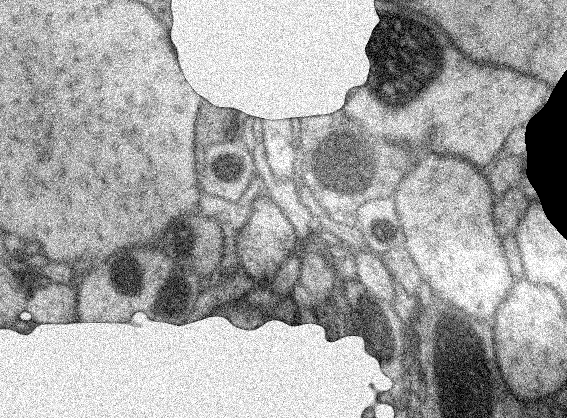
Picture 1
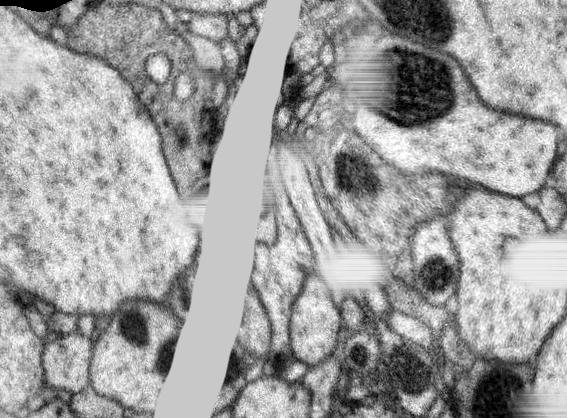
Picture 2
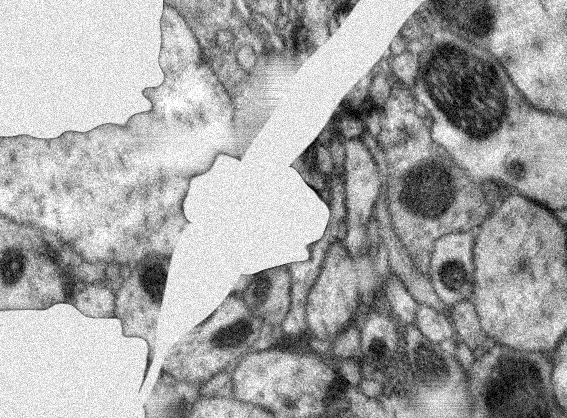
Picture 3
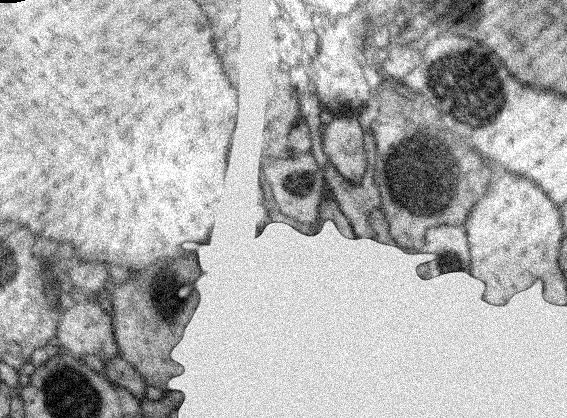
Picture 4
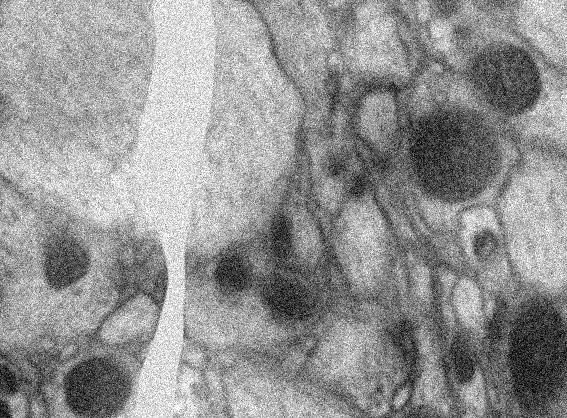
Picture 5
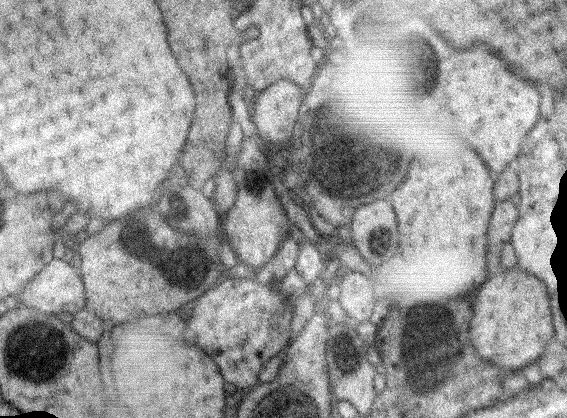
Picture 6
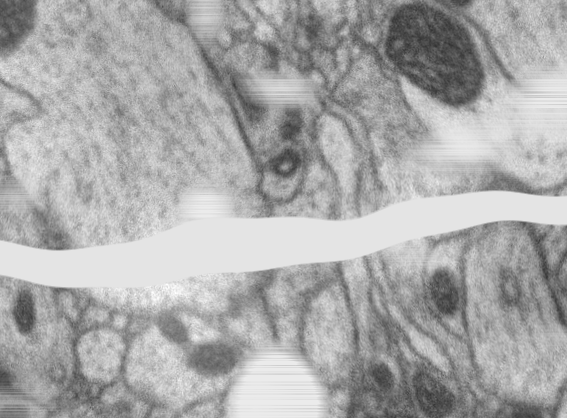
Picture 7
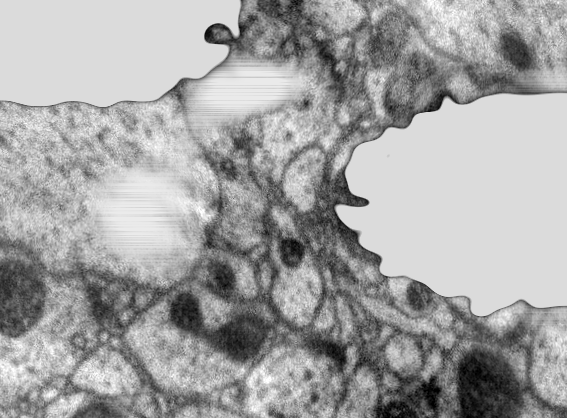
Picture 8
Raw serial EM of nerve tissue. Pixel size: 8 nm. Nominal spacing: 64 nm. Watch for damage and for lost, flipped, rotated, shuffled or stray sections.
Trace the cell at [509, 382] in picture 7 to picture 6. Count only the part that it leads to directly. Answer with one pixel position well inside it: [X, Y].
[444, 208]

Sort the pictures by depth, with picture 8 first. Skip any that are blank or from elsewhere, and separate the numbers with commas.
8, 6, 5, 4, 1, 3, 2, 7

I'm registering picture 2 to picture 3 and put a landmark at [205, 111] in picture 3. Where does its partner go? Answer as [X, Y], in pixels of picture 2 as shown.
[137, 148]

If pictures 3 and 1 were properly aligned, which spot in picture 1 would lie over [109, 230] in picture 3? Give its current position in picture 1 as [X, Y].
[71, 236]

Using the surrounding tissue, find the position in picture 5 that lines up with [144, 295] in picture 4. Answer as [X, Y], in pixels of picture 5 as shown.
[207, 285]

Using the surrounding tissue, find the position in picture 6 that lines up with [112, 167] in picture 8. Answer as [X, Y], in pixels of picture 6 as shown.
[85, 89]

